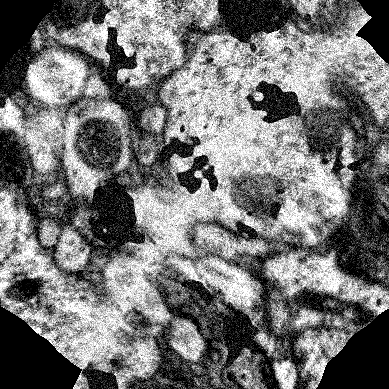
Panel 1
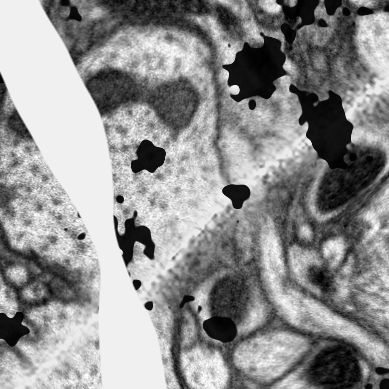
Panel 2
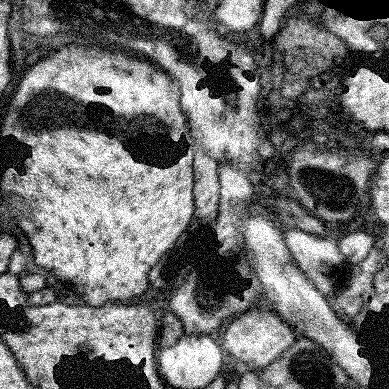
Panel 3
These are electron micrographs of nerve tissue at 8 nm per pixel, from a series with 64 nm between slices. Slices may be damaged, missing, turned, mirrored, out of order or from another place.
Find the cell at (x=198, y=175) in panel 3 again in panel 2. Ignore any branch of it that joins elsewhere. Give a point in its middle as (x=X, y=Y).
(x=235, y=148)

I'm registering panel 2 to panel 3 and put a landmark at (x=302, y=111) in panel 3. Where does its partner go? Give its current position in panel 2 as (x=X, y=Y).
(x=338, y=79)

